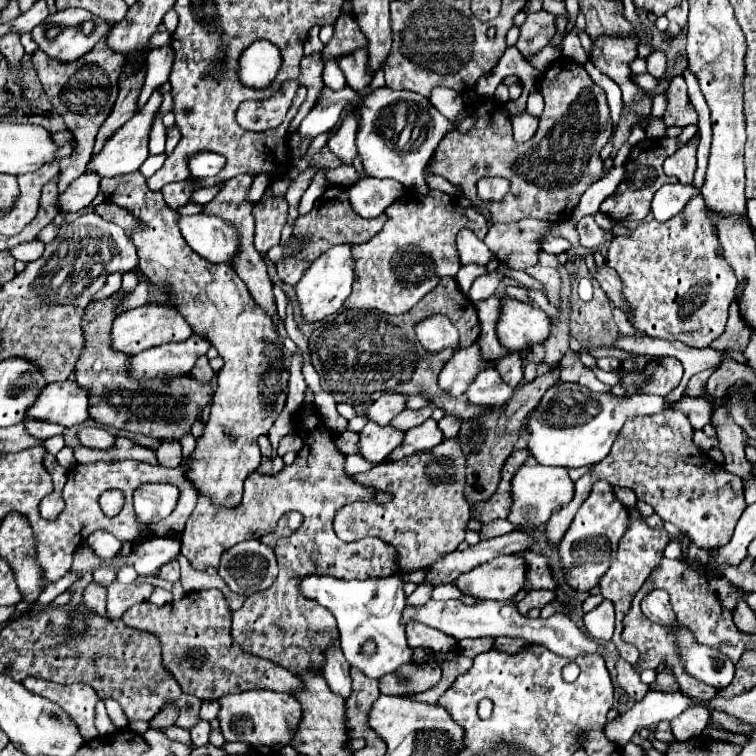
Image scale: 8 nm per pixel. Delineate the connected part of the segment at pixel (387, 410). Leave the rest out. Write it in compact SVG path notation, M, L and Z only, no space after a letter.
M384 394L368 408L366 418L374 420L376 424L390 424L390 420L406 408L406 400L406 394Z

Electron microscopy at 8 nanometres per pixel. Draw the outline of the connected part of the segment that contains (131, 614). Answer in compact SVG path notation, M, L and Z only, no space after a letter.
M218 588L190 592L180 602L170 602L162 608L154 608L152 602L142 602L128 608L122 614L126 626L154 632L162 644L162 664L182 686L184 694L192 694L200 700L218 700L226 694L244 690L276 690L276 692L302 692L302 680L282 666L246 654L230 636L230 608L224 594Z

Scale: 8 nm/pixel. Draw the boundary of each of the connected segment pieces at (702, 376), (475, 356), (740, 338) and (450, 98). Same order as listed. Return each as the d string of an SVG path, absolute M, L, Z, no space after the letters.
M707 370L692 376L683 393L683 396L700 396L702 388L706 385L708 378L712 375L713 372L714 370Z
M472 344L468 348L458 350L442 368L440 372L440 388L448 392L450 396L460 396L466 392L466 386L470 386L470 380L482 372L482 368L494 368L494 360L486 360L482 352L478 352L478 344Z
M738 302L730 304L730 316L728 316L728 324L724 334L714 340L710 346L716 350L736 350L736 352L744 352L746 344L750 342L750 336L754 334L754 328L750 328L750 324L744 320L744 316L740 314L740 306Z
M436 88L432 90L432 96L430 96L430 102L436 106L438 112L442 112L442 116L446 116L452 124L454 120L458 118L458 114L464 110L464 102L462 102L462 96L454 90L448 90L448 88Z

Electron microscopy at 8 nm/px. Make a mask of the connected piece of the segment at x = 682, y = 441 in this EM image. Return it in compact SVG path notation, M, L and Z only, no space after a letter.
M662 412L654 416L642 416L622 426L618 440L610 454L594 464L578 482L574 498L562 510L548 520L548 540L558 544L574 520L576 510L590 494L594 480L606 480L612 486L626 486L636 492L636 498L650 504L654 512L664 520L684 530L698 548L724 546L740 520L746 502L740 476L724 470L694 444L694 428L680 412Z

